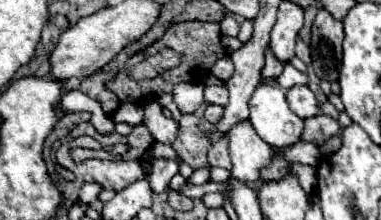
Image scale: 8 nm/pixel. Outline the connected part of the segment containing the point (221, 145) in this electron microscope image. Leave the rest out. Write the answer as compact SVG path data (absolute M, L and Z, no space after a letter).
M223 134L217 142L211 144L209 148L209 164L223 164L223 168L231 170L231 156L229 156L229 136Z

